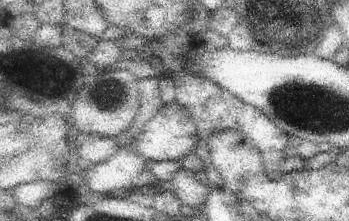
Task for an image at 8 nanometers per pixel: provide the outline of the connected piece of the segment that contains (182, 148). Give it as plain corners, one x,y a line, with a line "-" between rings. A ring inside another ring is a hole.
176,100
169,104
164,104
148,123
144,126
144,131
137,139
137,151
147,160
180,162
187,155
195,153
199,146
199,133
195,121
186,106
181,106

